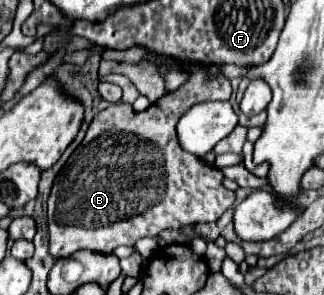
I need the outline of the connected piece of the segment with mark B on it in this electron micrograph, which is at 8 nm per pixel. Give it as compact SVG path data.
M196 69L188 73L188 81L176 91L166 93L146 111L138 113L128 103L112 103L100 111L78 149L70 155L62 171L58 173L52 193L48 197L48 229L50 229L50 253L60 257L70 257L80 249L112 253L120 245L134 245L142 237L156 237L164 229L180 229L196 223L216 221L234 203L234 193L222 187L222 171L204 163L200 157L184 151L176 137L176 123L196 103L202 101L228 101L230 81L224 75L208 77L206 69Z

